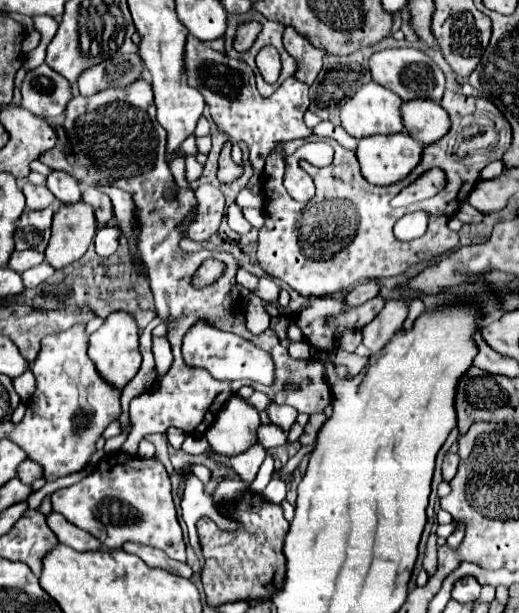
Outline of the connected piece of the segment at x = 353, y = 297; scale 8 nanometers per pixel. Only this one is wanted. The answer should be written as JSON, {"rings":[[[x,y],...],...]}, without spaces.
{"rings":[[[367,279],[365,283],[361,283],[361,285],[357,285],[357,287],[353,287],[353,289],[349,291],[349,295],[347,295],[347,305],[351,305],[351,307],[353,307],[353,305],[361,305],[361,303],[365,303],[367,299],[379,295],[379,291],[381,291],[379,279]]]}

